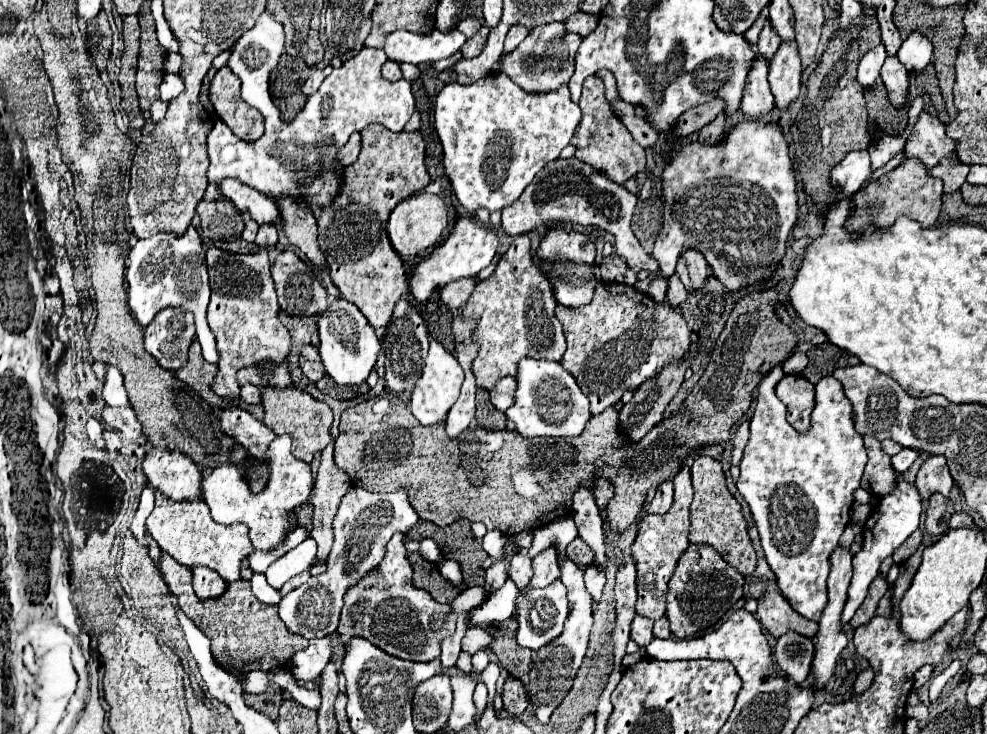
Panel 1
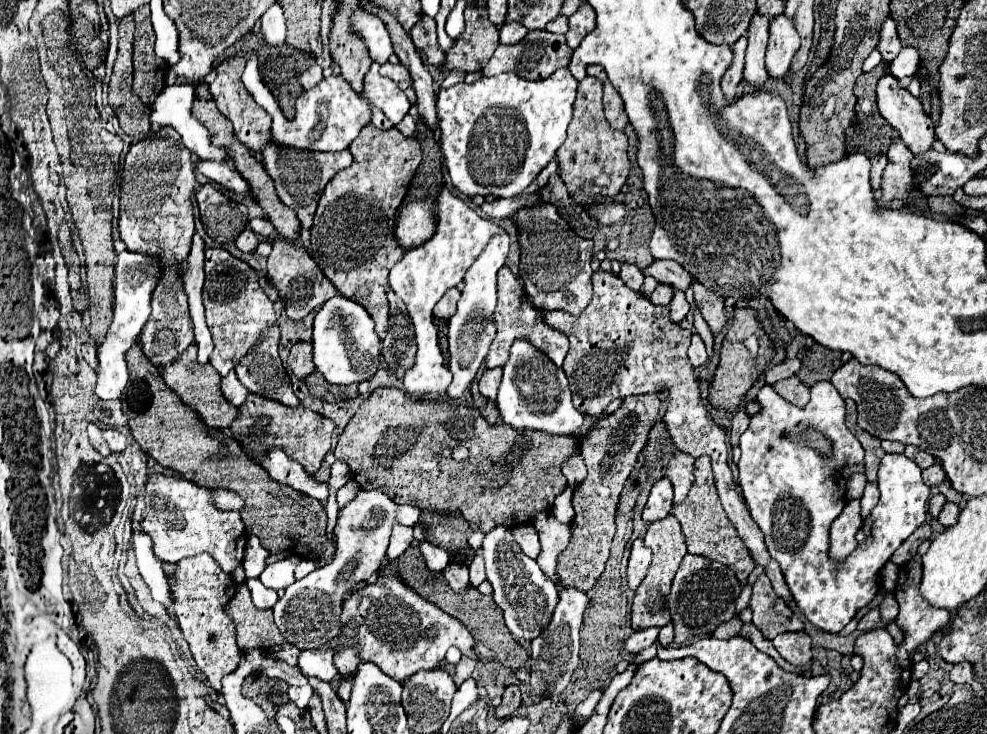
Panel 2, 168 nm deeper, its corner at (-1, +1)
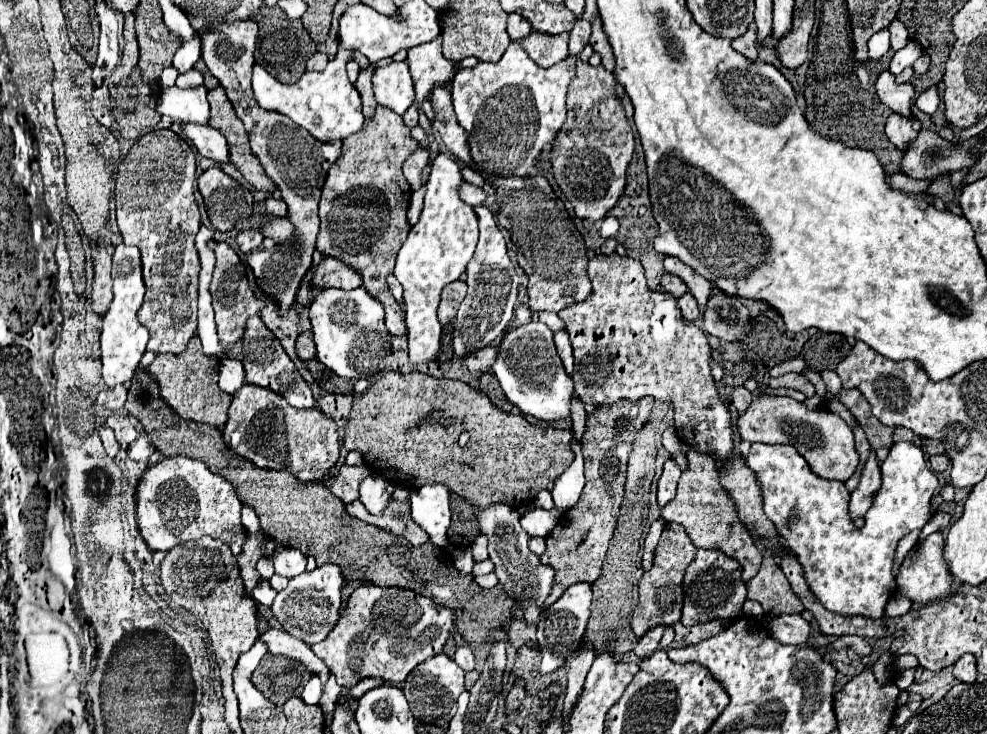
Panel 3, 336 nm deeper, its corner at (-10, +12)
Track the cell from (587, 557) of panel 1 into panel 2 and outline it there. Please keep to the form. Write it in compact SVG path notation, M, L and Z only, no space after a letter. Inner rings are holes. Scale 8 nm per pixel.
M647 393L647 395L633 395L625 397L623 405L603 417L583 439L581 457L587 465L587 479L573 491L573 529L571 529L571 543L559 555L557 573L561 577L561 585L577 587L579 591L587 591L595 585L601 577L605 563L609 559L611 541L615 535L615 511L619 503L619 495L623 491L625 479L631 475L635 463L639 461L639 453L647 443L649 431L659 419L659 409L663 403L663 393Z

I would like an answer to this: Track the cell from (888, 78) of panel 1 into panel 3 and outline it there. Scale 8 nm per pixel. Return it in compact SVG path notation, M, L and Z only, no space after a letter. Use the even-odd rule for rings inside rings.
M886 70L876 80L876 94L894 112L898 112L902 116L912 116L912 96L914 96L914 88L912 88L910 82L896 84L894 82L894 74Z

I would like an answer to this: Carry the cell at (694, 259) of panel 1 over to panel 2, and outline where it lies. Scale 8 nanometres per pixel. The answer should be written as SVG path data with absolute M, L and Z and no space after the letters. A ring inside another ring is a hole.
M693 281L693 291L695 291L695 303L699 305L699 311L703 315L703 319L709 323L713 335L721 331L721 327L725 325L727 317L725 317L725 305L723 305L723 297L709 291L705 285L701 285L699 281Z

